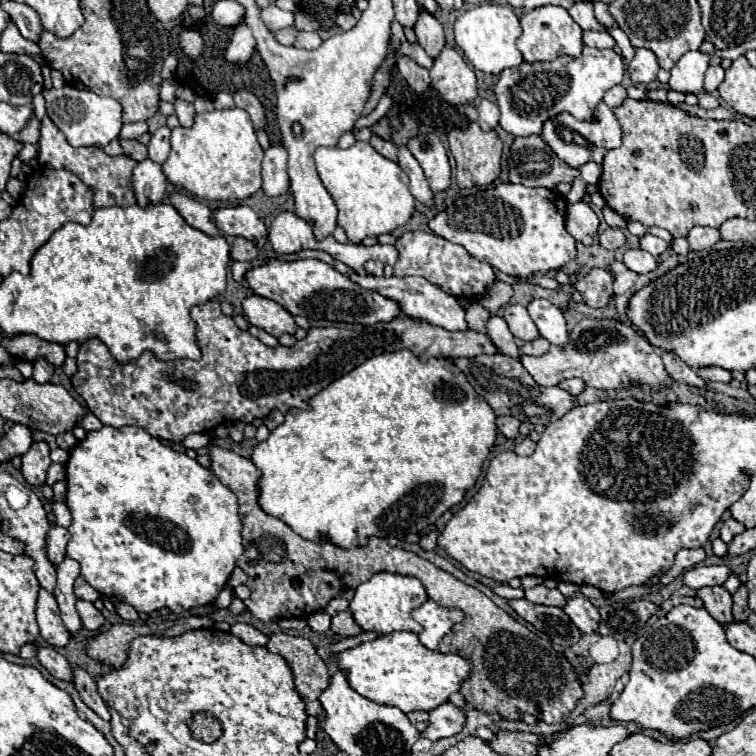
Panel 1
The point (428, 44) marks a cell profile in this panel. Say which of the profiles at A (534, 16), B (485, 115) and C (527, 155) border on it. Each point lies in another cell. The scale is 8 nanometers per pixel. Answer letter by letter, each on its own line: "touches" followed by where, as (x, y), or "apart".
A: apart
B: apart
C: apart

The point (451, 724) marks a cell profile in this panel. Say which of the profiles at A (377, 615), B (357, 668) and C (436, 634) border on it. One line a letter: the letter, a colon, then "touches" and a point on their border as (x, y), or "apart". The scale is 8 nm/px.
A: apart
B: touches (438, 706)
C: apart

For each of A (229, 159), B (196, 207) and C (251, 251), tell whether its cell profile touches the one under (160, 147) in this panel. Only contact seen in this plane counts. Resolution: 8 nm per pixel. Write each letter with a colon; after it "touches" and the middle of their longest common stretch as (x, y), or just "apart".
A: touches (170, 148)
B: apart
C: apart

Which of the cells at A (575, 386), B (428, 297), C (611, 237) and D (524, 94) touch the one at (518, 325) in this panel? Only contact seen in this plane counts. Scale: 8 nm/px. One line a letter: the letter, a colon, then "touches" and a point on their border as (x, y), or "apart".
A: apart
B: apart
C: apart
D: apart

